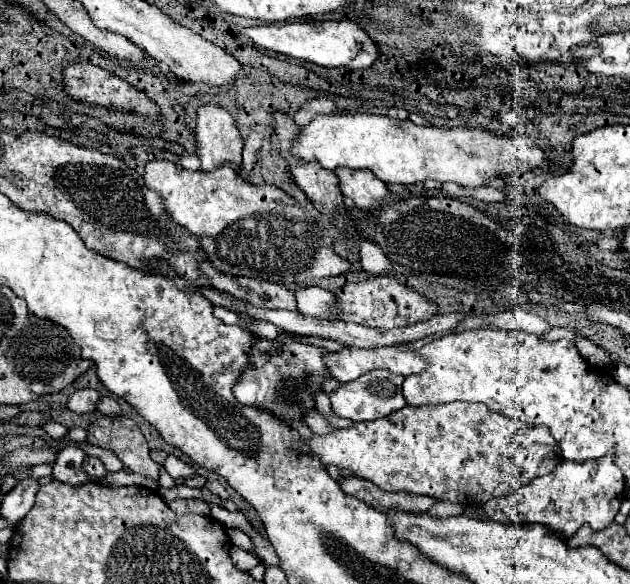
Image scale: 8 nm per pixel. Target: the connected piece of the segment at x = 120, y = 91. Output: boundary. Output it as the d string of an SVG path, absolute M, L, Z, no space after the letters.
M75 63L75 65L69 65L65 69L65 91L77 99L77 101L83 101L83 103L95 103L95 105L111 105L111 107L117 107L117 109L125 109L125 111L137 111L141 115L153 115L157 117L159 115L159 109L157 105L145 97L145 93L141 91L135 91L129 83L125 83L123 79L115 77L113 73L101 69L101 67L95 67L91 63Z

